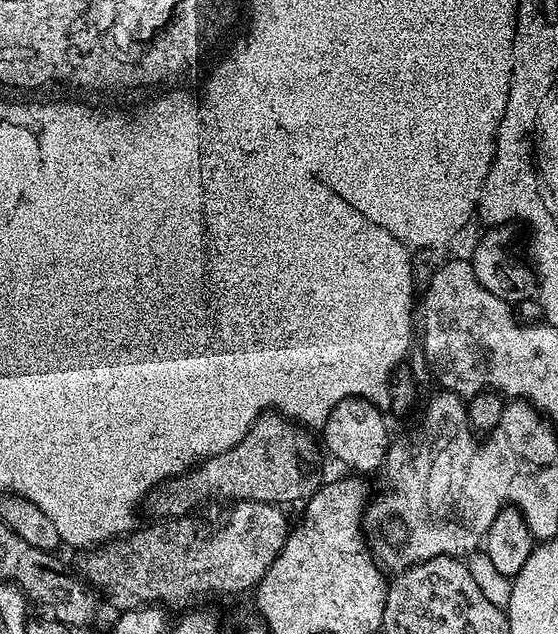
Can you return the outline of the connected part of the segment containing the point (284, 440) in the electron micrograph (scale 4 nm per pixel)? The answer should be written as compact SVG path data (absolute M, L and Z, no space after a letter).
M263 413L259 415L258 420L252 425L252 429L232 449L224 453L214 455L198 464L197 467L189 470L178 478L169 480L165 485L159 486L150 492L144 503L144 511L151 516L151 520L158 521L166 517L186 517L197 509L201 503L206 503L209 499L230 499L237 501L239 499L251 499L252 501L264 501L265 503L277 503L287 505L286 503L298 503L310 498L324 482L324 476L318 472L318 449L319 444L314 444L307 432L293 431L284 422L283 416L278 413Z

